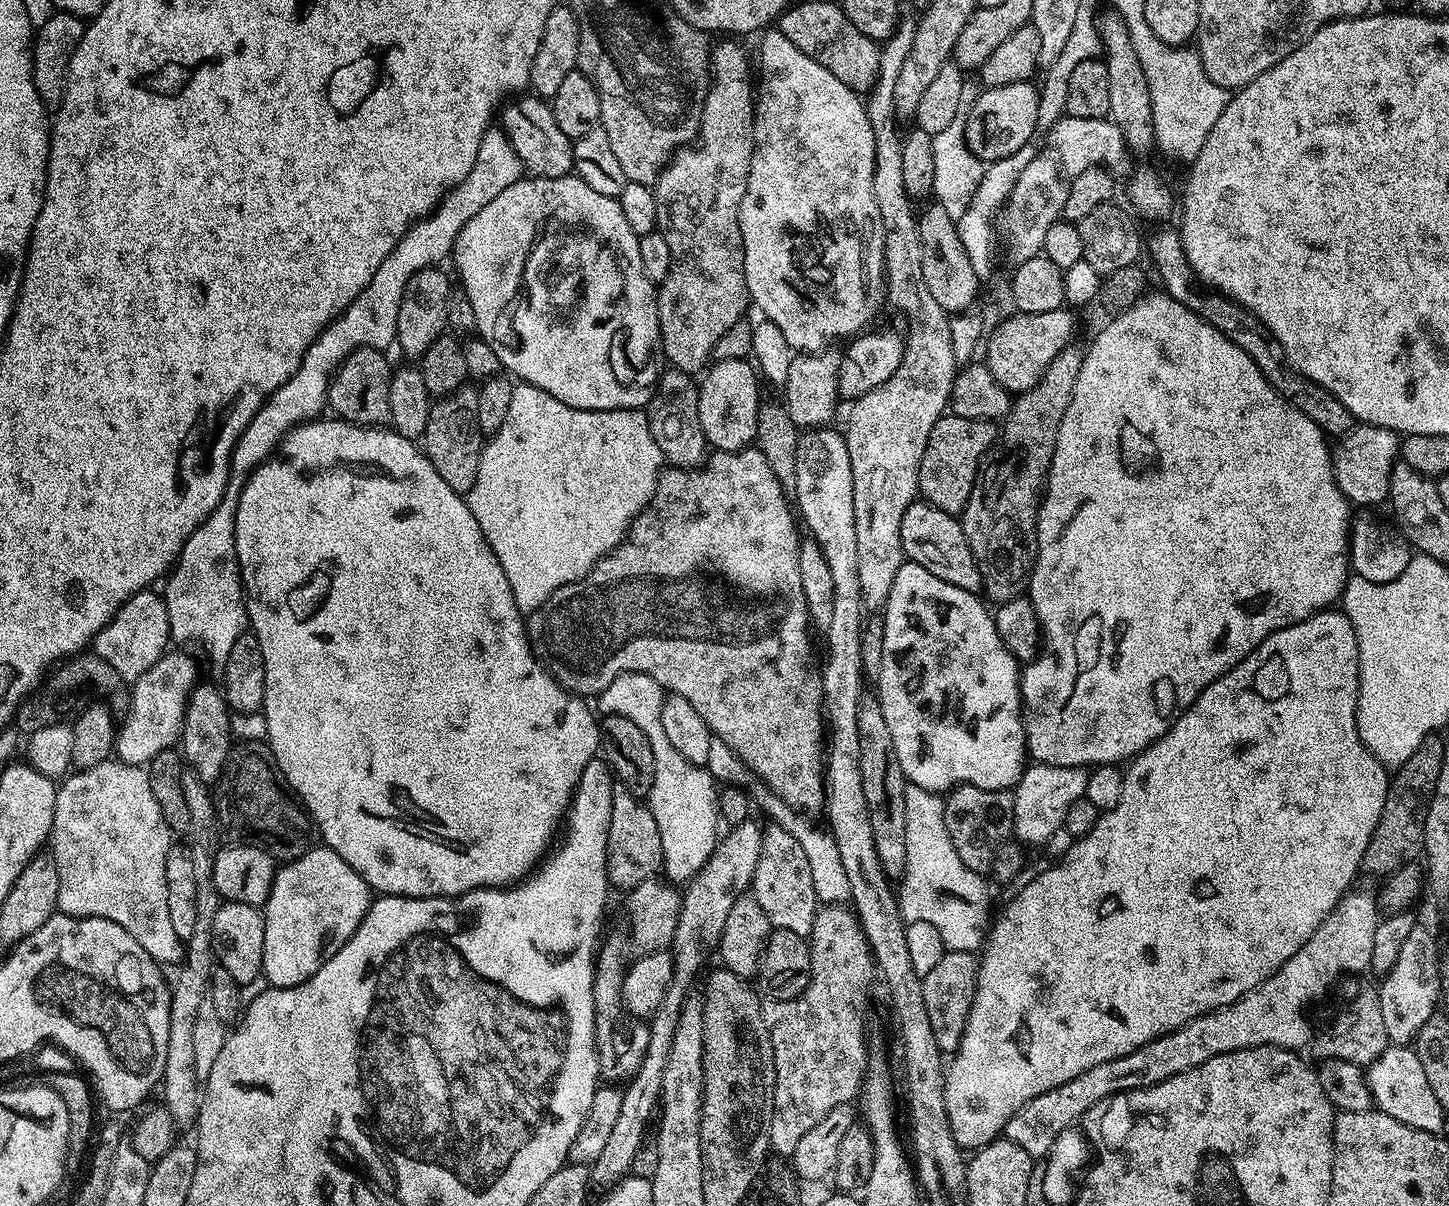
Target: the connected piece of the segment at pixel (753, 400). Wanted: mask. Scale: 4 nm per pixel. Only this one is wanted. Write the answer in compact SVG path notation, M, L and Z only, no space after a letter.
M718 360L703 373L703 376L704 381L701 379L698 384L700 390L698 418L702 422L702 430L709 445L717 452L740 452L749 447L756 439L758 414L762 407L762 401L760 401L761 381L758 379L757 369L748 360Z

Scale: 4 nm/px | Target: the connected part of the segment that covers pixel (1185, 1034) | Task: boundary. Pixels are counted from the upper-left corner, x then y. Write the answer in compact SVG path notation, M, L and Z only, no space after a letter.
M1352 890L1345 894L1338 902L1336 909L1322 922L1322 926L1314 930L1310 942L1306 942L1306 946L1302 946L1302 950L1298 950L1294 958L1286 961L1270 979L1259 984L1254 991L1247 992L1230 1006L1222 1006L1218 1010L1194 1018L1186 1026L1174 1030L1169 1036L1159 1036L1158 1039L1151 1040L1149 1044L1122 1058L1111 1060L1102 1066L1094 1066L1094 1070L1086 1070L1078 1074L1078 1078L1070 1082L1062 1082L1062 1086L1038 1094L1038 1098L1030 1098L1030 1102L1021 1106L1006 1122L1003 1135L1010 1142L1022 1146L1022 1150L1026 1150L1033 1158L1044 1158L1047 1157L1060 1132L1075 1125L1088 1113L1088 1109L1098 1102L1107 1100L1118 1092L1128 1092L1132 1088L1149 1088L1174 1074L1190 1070L1218 1054L1226 1054L1234 1050L1253 1048L1263 1044L1273 1044L1275 1048L1300 1050L1300 1047L1312 1036L1311 1026L1304 1021L1304 1011L1307 1010L1308 1004L1314 1003L1339 976L1344 976L1347 972L1365 971L1368 968L1370 950L1374 950L1374 930L1378 923L1378 909L1375 895L1371 891L1369 893L1356 891Z

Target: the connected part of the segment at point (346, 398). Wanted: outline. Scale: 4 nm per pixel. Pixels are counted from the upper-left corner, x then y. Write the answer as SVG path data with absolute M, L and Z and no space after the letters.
M359 348L350 353L336 369L328 381L329 409L333 408L335 415L341 420L349 420L352 424L367 424L369 426L384 426L390 421L390 382L394 371L393 365L388 365L385 353L378 348Z

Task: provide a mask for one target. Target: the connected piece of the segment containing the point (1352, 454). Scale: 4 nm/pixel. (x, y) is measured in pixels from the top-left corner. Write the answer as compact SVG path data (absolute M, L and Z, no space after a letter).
M1357 423L1334 448L1332 469L1337 486L1353 505L1384 504L1388 499L1388 483L1392 468L1398 463L1401 437L1395 432L1373 424Z

